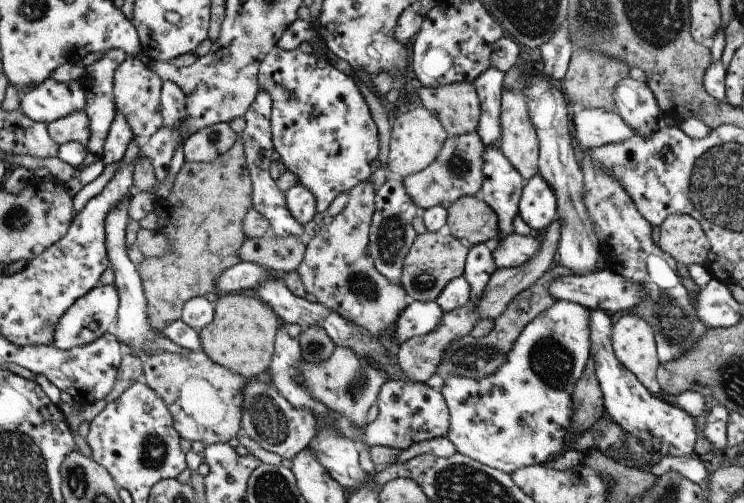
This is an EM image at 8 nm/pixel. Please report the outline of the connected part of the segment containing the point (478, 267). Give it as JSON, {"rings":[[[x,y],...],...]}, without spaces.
{"rings":[[[486,244],[470,246],[468,257],[465,261],[465,278],[471,283],[470,302],[478,302],[482,298],[482,293],[492,277],[497,271],[494,264],[493,252]]]}

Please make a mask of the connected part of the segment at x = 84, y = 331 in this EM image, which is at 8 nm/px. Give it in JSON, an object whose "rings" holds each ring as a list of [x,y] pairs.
{"rings":[[[99,284],[88,294],[84,294],[67,312],[64,312],[60,322],[56,324],[54,340],[51,346],[58,346],[61,350],[69,350],[75,347],[91,344],[100,336],[108,333],[108,327],[116,322],[119,310],[120,296],[114,284],[104,286]]]}

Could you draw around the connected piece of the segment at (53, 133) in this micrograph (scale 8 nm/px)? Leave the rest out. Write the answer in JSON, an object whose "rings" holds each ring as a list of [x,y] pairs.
{"rings":[[[84,109],[47,124],[46,128],[50,138],[59,146],[68,142],[78,142],[84,148],[88,148],[89,119]]]}

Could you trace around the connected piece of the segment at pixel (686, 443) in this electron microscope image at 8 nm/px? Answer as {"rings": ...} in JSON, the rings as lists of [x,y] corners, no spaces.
{"rings":[[[590,310],[590,356],[594,360],[594,372],[603,393],[603,402],[608,416],[618,424],[623,432],[632,432],[644,442],[652,452],[662,454],[662,457],[693,456],[700,451],[697,442],[698,434],[695,419],[678,406],[661,395],[652,395],[616,358],[612,349],[612,321],[604,310]]]}

